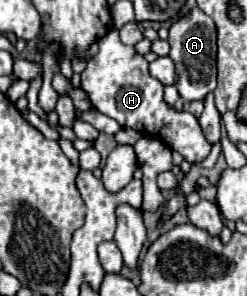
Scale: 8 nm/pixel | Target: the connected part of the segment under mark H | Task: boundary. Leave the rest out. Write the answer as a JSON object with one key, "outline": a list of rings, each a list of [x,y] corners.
{"outline":[[[111,29],[99,41],[99,53],[87,63],[85,71],[81,73],[81,87],[87,91],[89,99],[93,101],[95,109],[103,115],[113,117],[125,129],[137,129],[143,135],[151,135],[163,143],[167,143],[189,163],[203,161],[209,151],[211,143],[207,143],[199,121],[193,113],[177,111],[163,99],[163,85],[149,75],[147,61],[139,55],[133,47],[123,45],[119,41],[117,29]]]}

